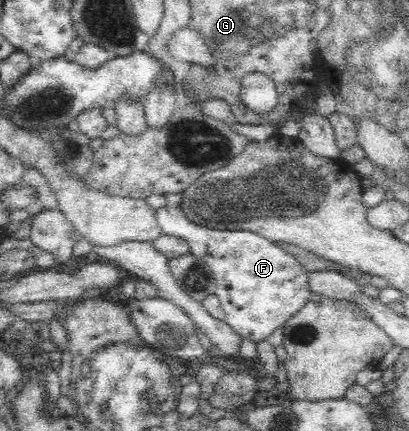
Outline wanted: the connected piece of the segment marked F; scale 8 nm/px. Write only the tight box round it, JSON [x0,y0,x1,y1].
[155,205,310,342]

